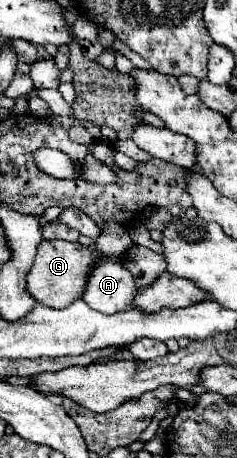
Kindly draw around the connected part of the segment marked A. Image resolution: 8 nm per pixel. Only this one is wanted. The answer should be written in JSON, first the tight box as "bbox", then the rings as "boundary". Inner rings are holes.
{"bbox":[81,259,135,315],"boundary":[[[101,259],[91,267],[81,299],[91,309],[109,315],[131,307],[131,295],[135,291],[135,279],[121,263]]]}

